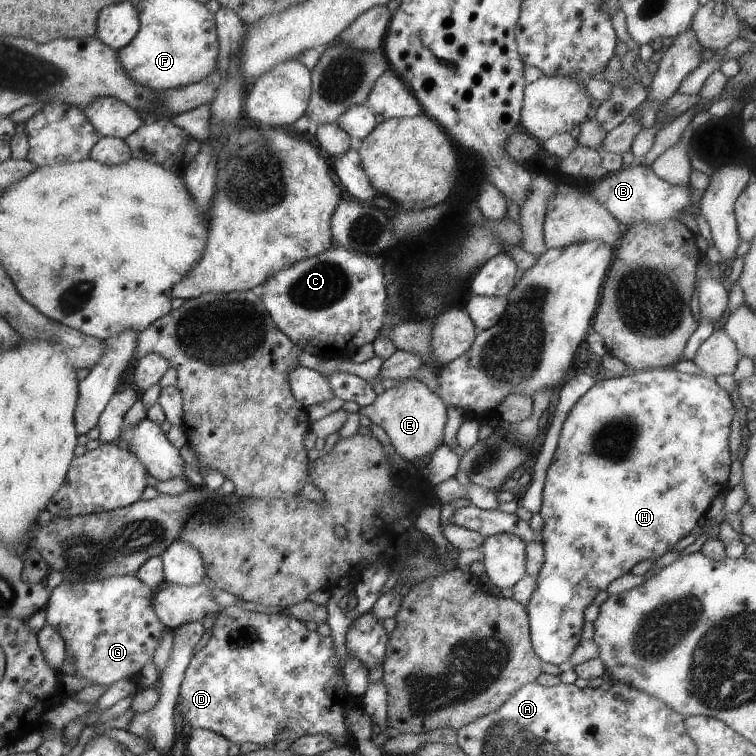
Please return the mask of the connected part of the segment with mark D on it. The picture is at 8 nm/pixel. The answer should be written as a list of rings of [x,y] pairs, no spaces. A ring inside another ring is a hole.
[[[239,604],[223,607],[221,612],[214,618],[213,627],[209,630],[209,639],[195,654],[191,655],[187,668],[183,672],[178,697],[176,698],[177,710],[181,714],[183,724],[189,724],[192,729],[205,728],[211,730],[211,732],[221,734],[223,738],[227,738],[230,743],[235,742],[237,745],[243,744],[243,742],[249,742],[249,744],[253,742],[257,746],[267,747],[279,742],[279,740],[287,740],[287,742],[291,743],[304,734],[329,734],[329,738],[331,738],[331,742],[335,746],[349,746],[352,734],[345,728],[343,718],[345,718],[345,712],[349,712],[349,708],[351,710],[363,710],[362,698],[353,698],[347,694],[345,684],[343,684],[342,667],[339,664],[339,658],[333,652],[331,641],[331,635],[319,636],[316,631],[305,629],[305,624],[302,624],[300,620],[287,616],[287,614],[254,612],[245,610]]]

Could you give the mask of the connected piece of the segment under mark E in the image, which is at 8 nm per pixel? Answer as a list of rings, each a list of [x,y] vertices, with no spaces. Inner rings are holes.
[[[400,380],[381,394],[366,407],[360,407],[357,413],[368,416],[370,422],[379,426],[389,438],[395,452],[407,462],[431,456],[443,444],[445,426],[445,406],[440,398],[418,380]]]

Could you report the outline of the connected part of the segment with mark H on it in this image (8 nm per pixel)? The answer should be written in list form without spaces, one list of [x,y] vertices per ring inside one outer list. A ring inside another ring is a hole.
[[[646,368],[637,370],[629,376],[598,380],[573,404],[569,409],[559,431],[557,448],[551,458],[551,464],[545,473],[545,482],[541,488],[541,508],[539,516],[543,518],[541,529],[541,544],[543,547],[543,564],[539,574],[535,577],[537,588],[531,594],[526,604],[527,622],[530,632],[530,642],[534,654],[542,662],[563,664],[573,654],[575,646],[581,640],[581,627],[583,626],[583,610],[591,604],[593,598],[615,578],[629,573],[629,570],[641,560],[655,560],[673,548],[677,540],[683,538],[697,524],[697,520],[705,517],[711,502],[727,488],[727,474],[731,462],[729,452],[729,424],[733,417],[734,408],[729,399],[729,394],[715,382],[715,377],[702,376],[701,374],[686,374],[673,368]]]

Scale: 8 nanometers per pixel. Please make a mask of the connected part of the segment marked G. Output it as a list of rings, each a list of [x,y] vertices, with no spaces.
[[[133,573],[111,576],[103,580],[87,580],[87,582],[69,582],[61,580],[50,590],[45,608],[44,624],[57,628],[63,638],[65,654],[70,658],[75,678],[84,679],[86,686],[111,686],[117,680],[136,678],[145,664],[151,664],[153,652],[157,648],[157,638],[163,630],[163,622],[157,620],[151,598],[155,590],[143,584]]]

